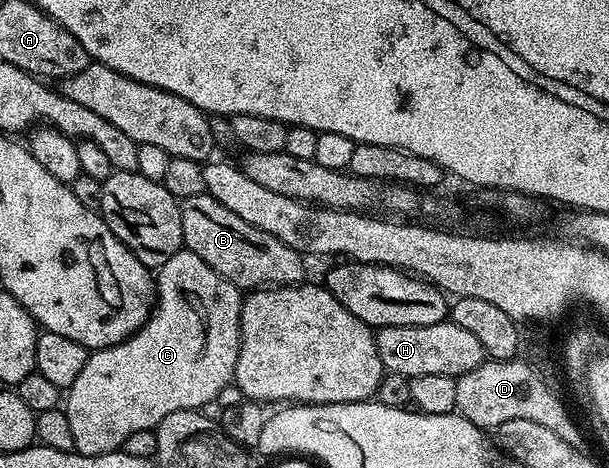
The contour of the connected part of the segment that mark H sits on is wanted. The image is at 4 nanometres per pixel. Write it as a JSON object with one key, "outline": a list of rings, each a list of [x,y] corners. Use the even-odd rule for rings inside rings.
{"outline":[[[451,321],[435,323],[434,325],[390,325],[379,328],[375,332],[376,351],[387,374],[400,374],[407,380],[414,377],[442,377],[451,375],[453,377],[464,375],[470,369],[478,369],[480,363],[485,362],[486,356],[482,349],[482,341],[472,336],[468,330],[462,329],[462,325]]]}

